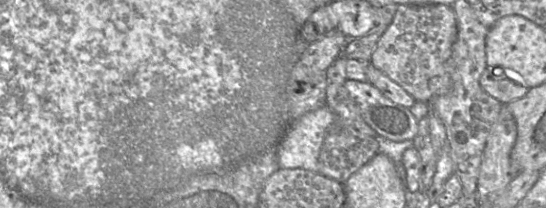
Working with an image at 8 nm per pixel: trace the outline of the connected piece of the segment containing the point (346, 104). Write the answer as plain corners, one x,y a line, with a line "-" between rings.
334,62
327,69
326,105
335,117
327,132
318,156
317,173
344,184
348,178
366,165
378,154
379,137
363,120
360,109
350,97
345,82
344,69
338,69

